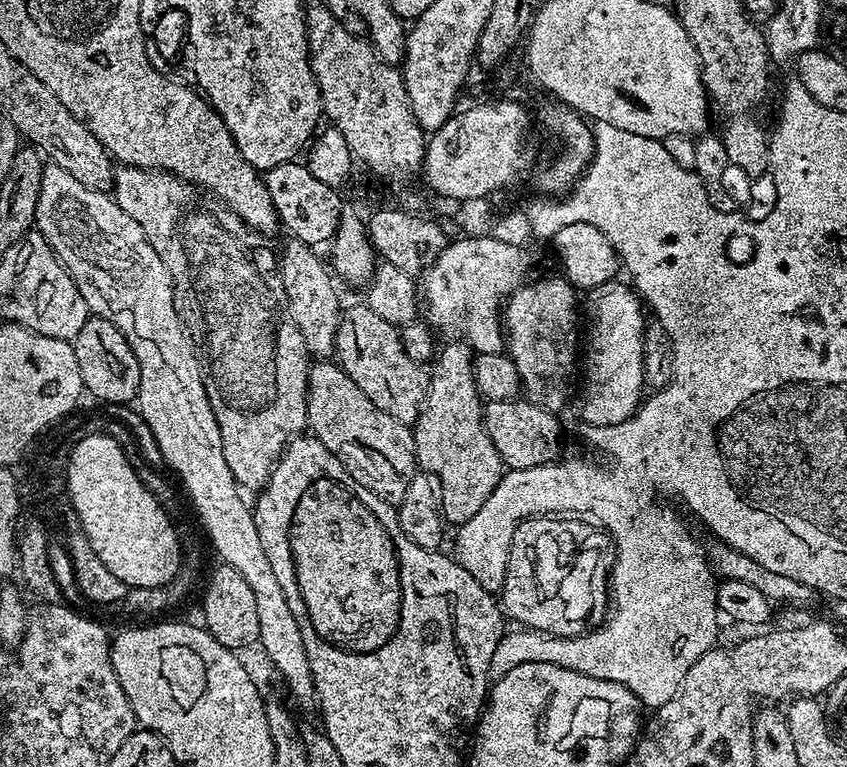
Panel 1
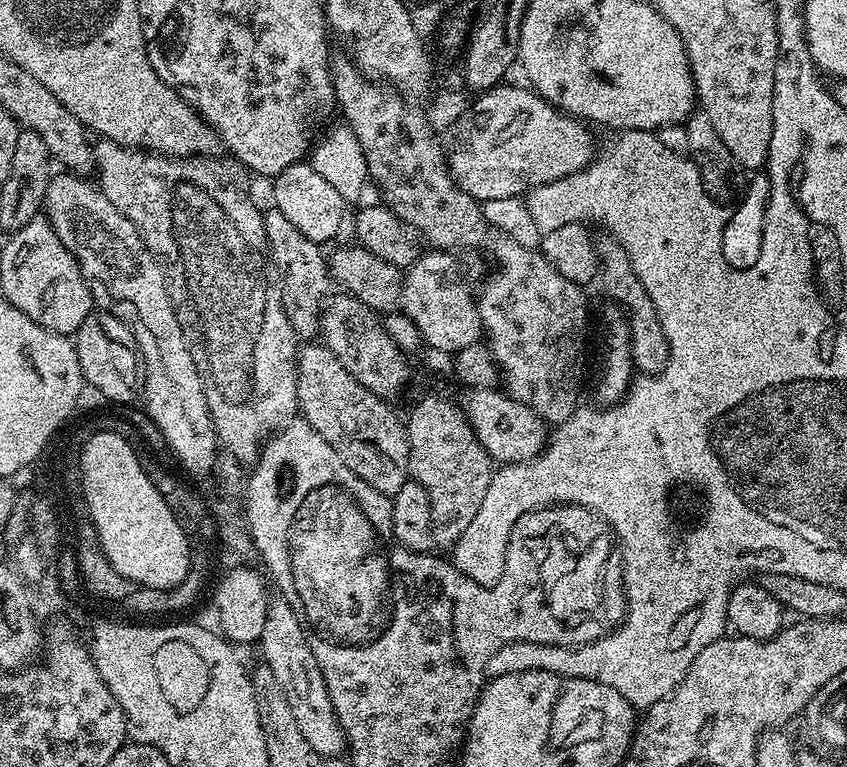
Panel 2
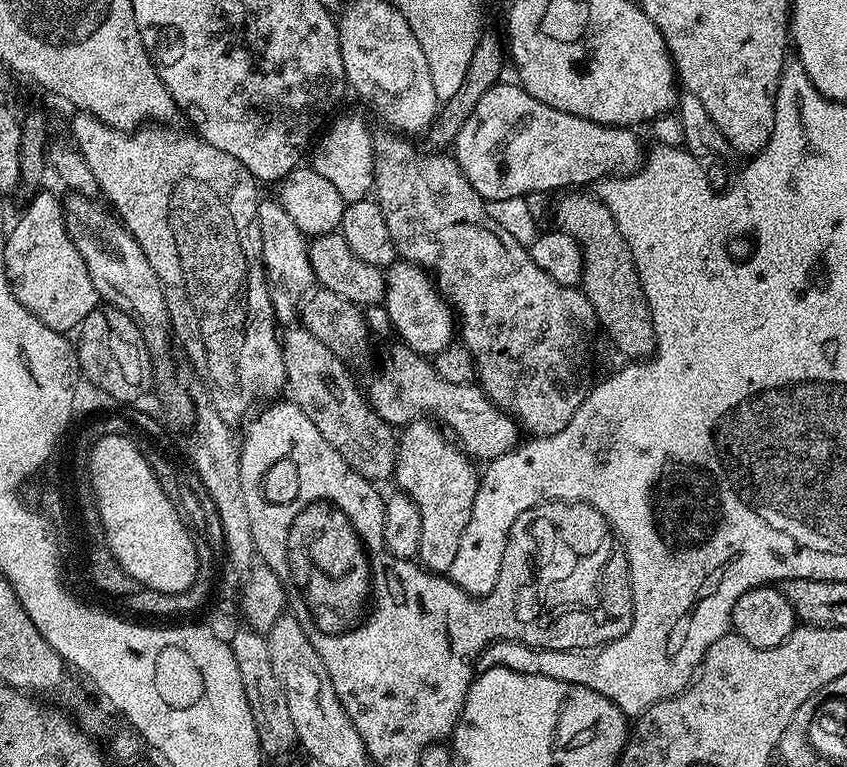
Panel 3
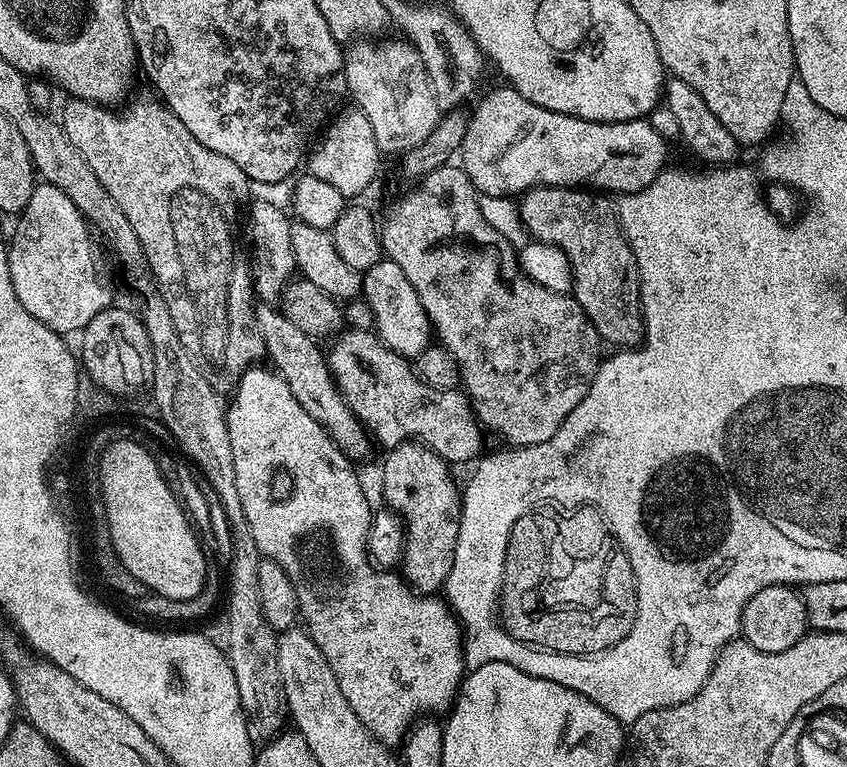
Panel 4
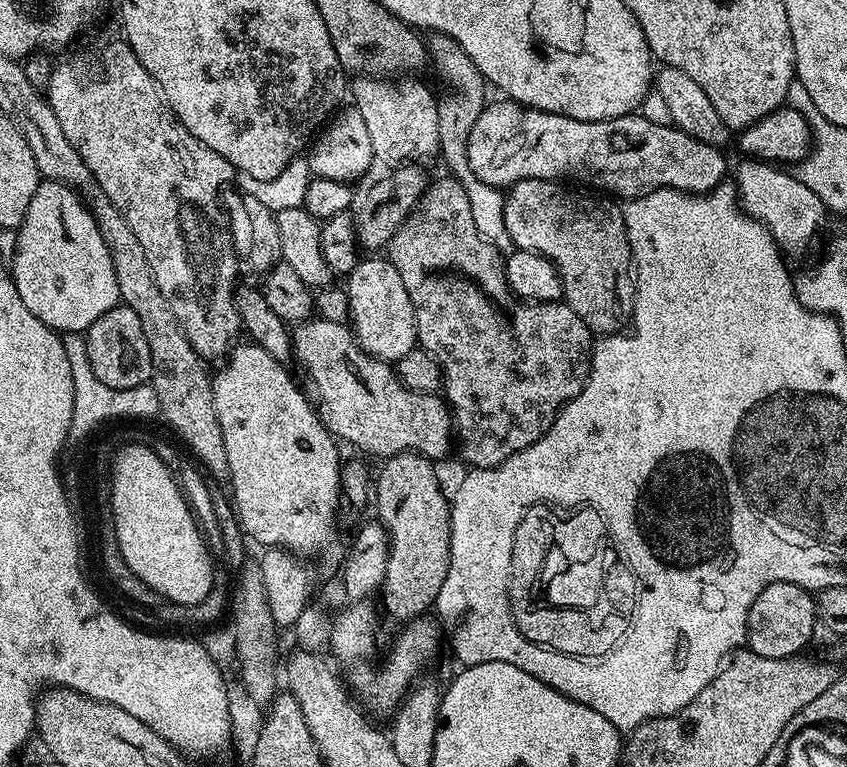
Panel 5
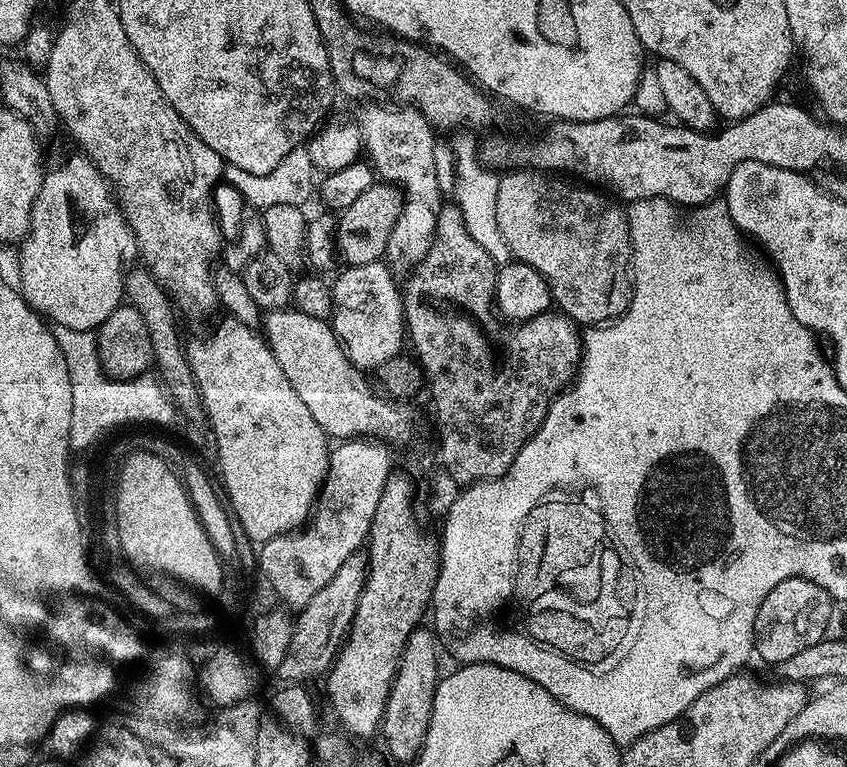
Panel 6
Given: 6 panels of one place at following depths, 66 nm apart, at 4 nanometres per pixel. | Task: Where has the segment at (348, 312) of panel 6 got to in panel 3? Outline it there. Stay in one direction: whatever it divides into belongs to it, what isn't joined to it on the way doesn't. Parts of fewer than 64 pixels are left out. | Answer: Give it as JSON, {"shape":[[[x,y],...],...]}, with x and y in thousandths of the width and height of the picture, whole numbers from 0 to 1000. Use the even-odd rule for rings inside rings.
{"shape":[[[469,338],[468,343],[457,351],[451,398],[459,407],[463,430],[471,447],[478,449],[494,463],[514,465],[516,459],[535,447],[536,434],[541,428],[536,408],[529,392],[515,379],[509,359],[491,344]]]}

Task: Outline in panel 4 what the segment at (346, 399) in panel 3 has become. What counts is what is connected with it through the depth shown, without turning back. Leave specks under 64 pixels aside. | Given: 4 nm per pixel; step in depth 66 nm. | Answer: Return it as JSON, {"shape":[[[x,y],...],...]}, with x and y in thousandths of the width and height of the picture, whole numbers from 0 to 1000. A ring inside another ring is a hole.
{"shape":[[[307,394],[300,402],[302,425],[307,429],[307,439],[312,442],[312,456],[320,478],[331,486],[331,492],[342,503],[342,514],[352,520],[352,527],[373,550],[386,561],[387,567],[412,598],[430,596],[439,583],[438,572],[430,562],[425,549],[418,541],[416,532],[406,522],[392,484],[387,481],[384,460],[370,439],[364,438],[342,415],[327,404],[320,395]]]}

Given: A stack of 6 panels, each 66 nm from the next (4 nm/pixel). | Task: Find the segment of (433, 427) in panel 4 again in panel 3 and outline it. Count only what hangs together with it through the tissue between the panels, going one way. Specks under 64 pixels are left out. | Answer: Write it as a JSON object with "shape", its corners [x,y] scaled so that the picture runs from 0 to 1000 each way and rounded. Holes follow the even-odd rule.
{"shape":[[[463,447],[455,456],[449,481],[440,488],[434,506],[432,501],[433,523],[446,545],[464,555],[476,555],[497,545],[512,545],[516,554],[528,559],[543,588],[562,602],[582,600],[610,583],[616,568],[615,559],[573,514],[566,499],[527,498],[517,489],[506,465],[494,463],[478,449]]]}

